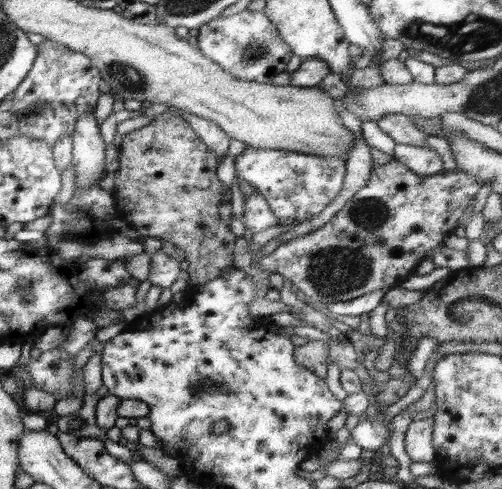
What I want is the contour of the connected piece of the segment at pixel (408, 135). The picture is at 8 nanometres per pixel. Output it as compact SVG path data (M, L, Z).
M386 114L377 119L377 124L395 144L411 145L429 148L426 145L426 137L409 116L402 114Z

